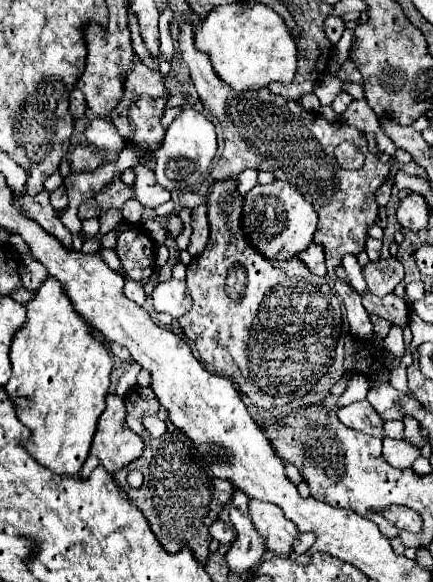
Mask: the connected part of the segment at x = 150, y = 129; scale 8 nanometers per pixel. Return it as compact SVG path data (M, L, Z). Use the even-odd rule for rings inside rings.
M168 96L150 100L150 98L140 98L136 104L130 108L130 122L136 126L132 142L142 142L146 140L150 144L150 150L156 150L158 142L164 136L164 128L160 124L160 114L164 110Z

